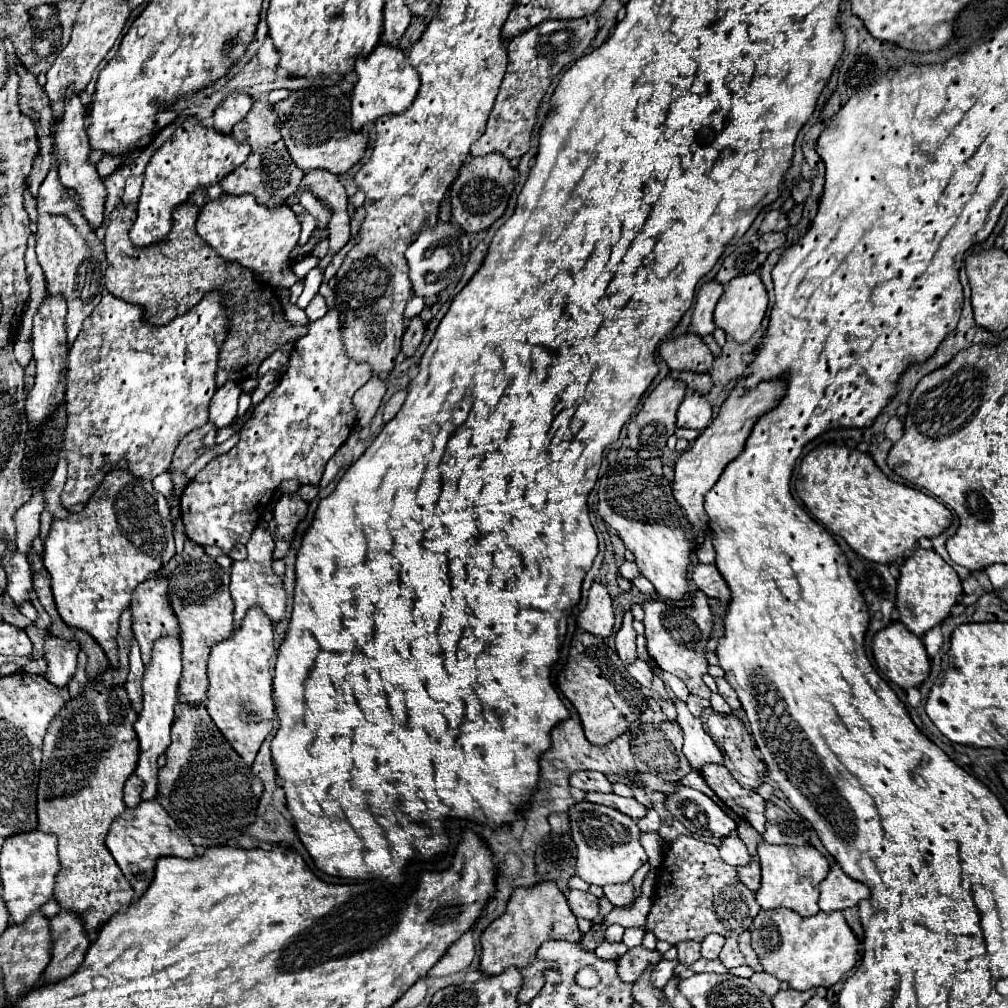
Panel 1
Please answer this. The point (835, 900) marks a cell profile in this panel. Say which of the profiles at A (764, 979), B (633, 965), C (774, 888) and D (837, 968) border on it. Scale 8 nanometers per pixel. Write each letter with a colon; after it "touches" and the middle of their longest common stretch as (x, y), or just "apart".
A: apart
B: apart
C: touches (818, 888)
D: touches (831, 911)

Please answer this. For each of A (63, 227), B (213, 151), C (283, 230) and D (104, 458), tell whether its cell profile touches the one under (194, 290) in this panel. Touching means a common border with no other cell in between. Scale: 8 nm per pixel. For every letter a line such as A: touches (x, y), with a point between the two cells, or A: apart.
A: touches (106, 262)
B: touches (166, 238)
C: touches (227, 259)
D: touches (183, 314)

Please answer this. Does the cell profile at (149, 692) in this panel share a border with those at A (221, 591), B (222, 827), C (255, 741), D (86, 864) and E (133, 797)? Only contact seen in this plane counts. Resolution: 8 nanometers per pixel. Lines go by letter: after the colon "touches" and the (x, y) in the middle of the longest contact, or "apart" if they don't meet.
A: touches (181, 666)
B: touches (171, 725)
C: apart
D: touches (137, 740)
E: touches (142, 784)

